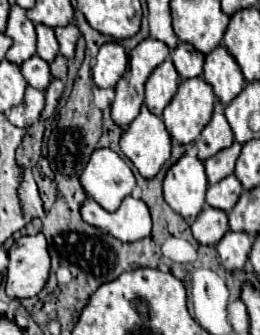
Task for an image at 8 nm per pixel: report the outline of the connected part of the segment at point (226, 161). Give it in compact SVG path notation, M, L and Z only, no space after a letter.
M234 142L228 150L222 150L220 154L216 154L216 156L212 156L212 158L208 158L204 162L206 178L208 178L210 186L220 182L222 178L226 178L226 176L230 176L234 172L234 164L236 164L236 158L240 154L240 148L242 146L238 142Z

